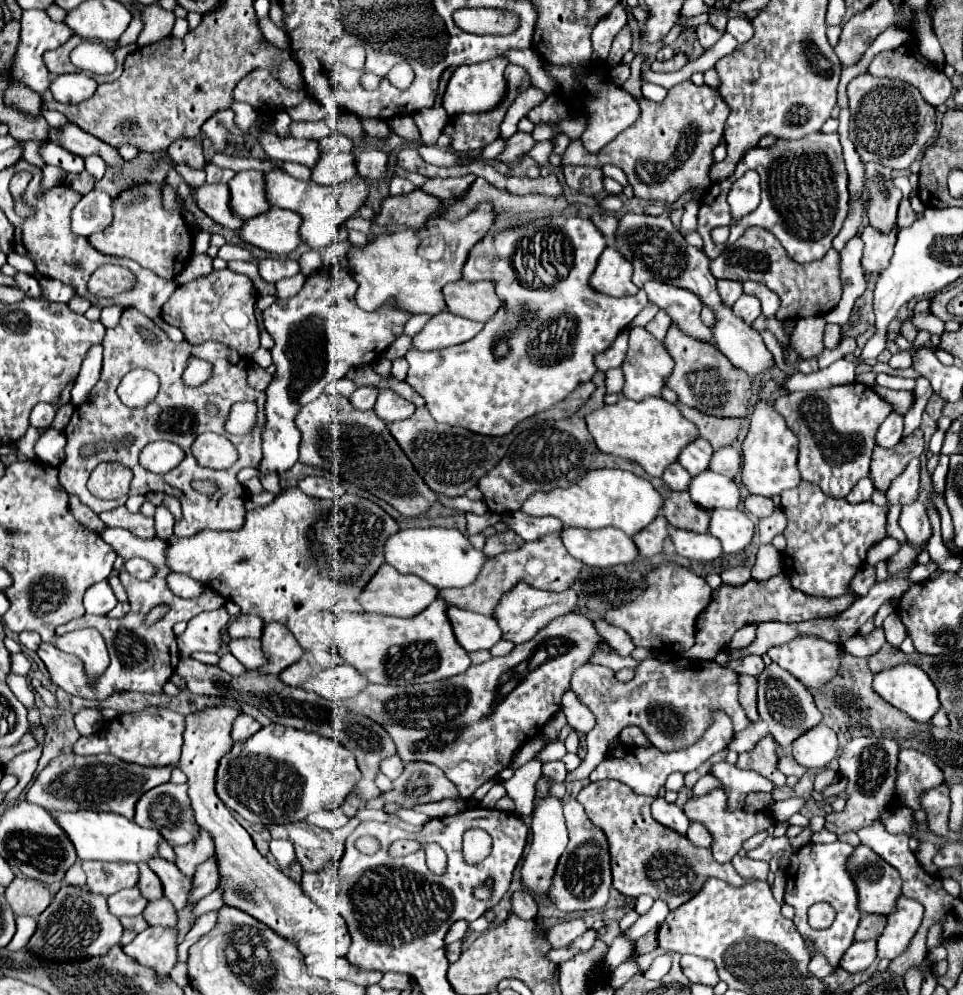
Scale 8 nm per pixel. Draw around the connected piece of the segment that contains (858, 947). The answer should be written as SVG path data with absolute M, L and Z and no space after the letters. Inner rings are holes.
M866 940L866 942L854 942L842 956L840 966L850 972L864 972L872 962L876 960L876 942L874 940Z

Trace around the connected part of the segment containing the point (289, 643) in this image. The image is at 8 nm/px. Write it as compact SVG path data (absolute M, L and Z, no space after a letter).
M266 624L262 634L262 650L266 652L266 664L256 668L258 674L272 674L280 676L284 668L294 664L298 658L304 656L302 646L296 642L292 632L282 624Z

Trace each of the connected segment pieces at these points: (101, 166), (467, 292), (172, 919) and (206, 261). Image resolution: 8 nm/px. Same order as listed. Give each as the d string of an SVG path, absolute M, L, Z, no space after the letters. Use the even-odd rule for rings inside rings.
M86 156L84 158L84 164L86 164L86 170L96 178L96 182L104 176L104 170L106 170L106 164L100 156Z
M452 282L442 290L446 306L456 316L464 316L476 322L488 322L502 306L492 282Z
M166 898L148 902L142 916L148 922L148 926L174 926L176 924L176 910Z
M208 254L202 256L192 256L192 260L186 264L186 268L176 276L178 284L186 284L190 280L198 280L202 276L208 276L212 272L212 258Z

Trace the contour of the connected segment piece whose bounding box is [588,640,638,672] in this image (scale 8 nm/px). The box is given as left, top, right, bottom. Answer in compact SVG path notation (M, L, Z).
M602 640L602 648L598 648L598 652L594 652L594 656L588 660L590 664L602 664L606 668L612 668L614 672L622 670L622 668L636 668L638 662L630 656L620 656L608 642Z

